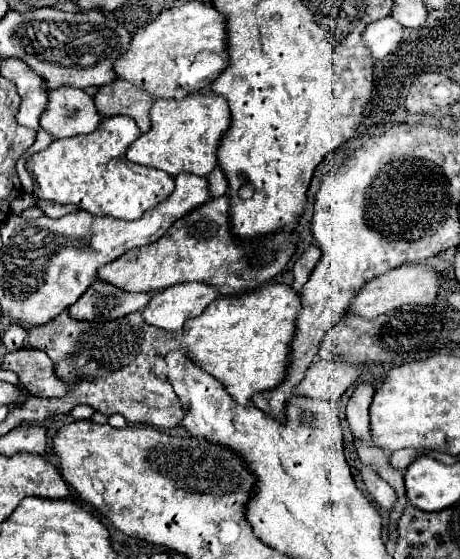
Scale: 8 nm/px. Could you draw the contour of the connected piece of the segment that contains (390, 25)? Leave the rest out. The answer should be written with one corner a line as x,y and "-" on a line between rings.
385,17
381,21
371,23
365,29
363,41
375,55
375,61
381,61
387,53
397,49
401,35
403,35
403,25
399,21
395,21
393,17

